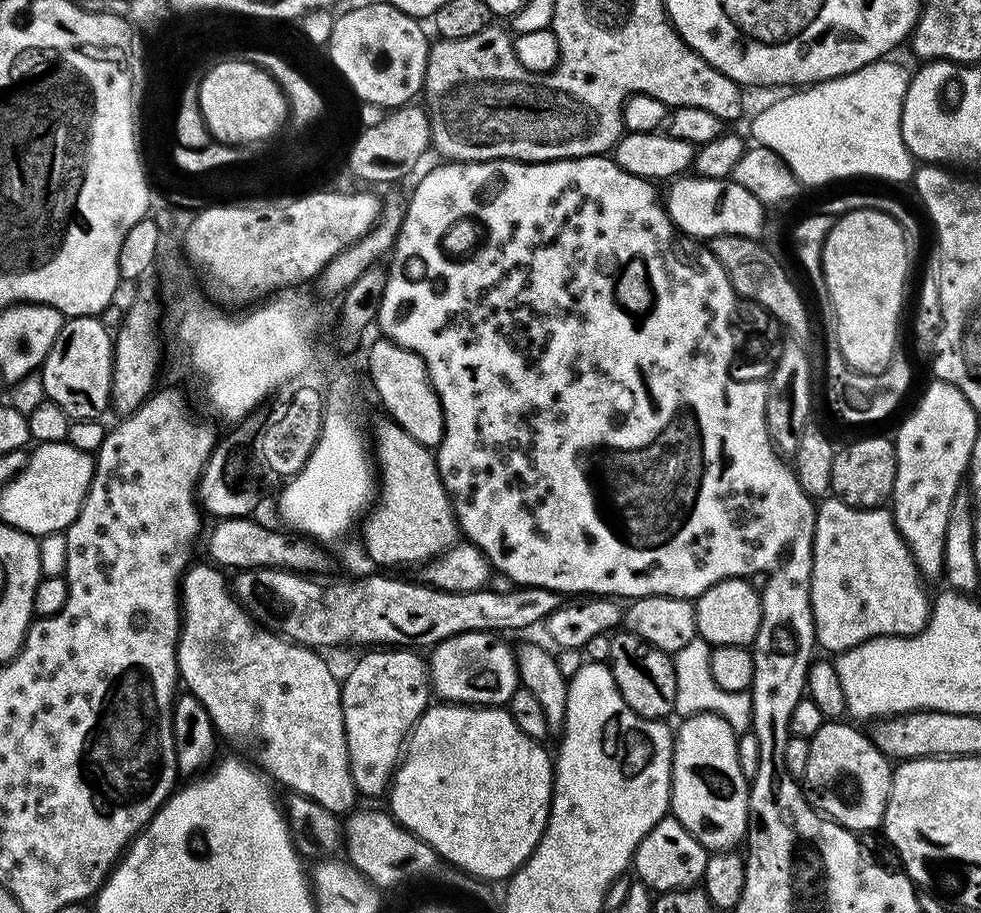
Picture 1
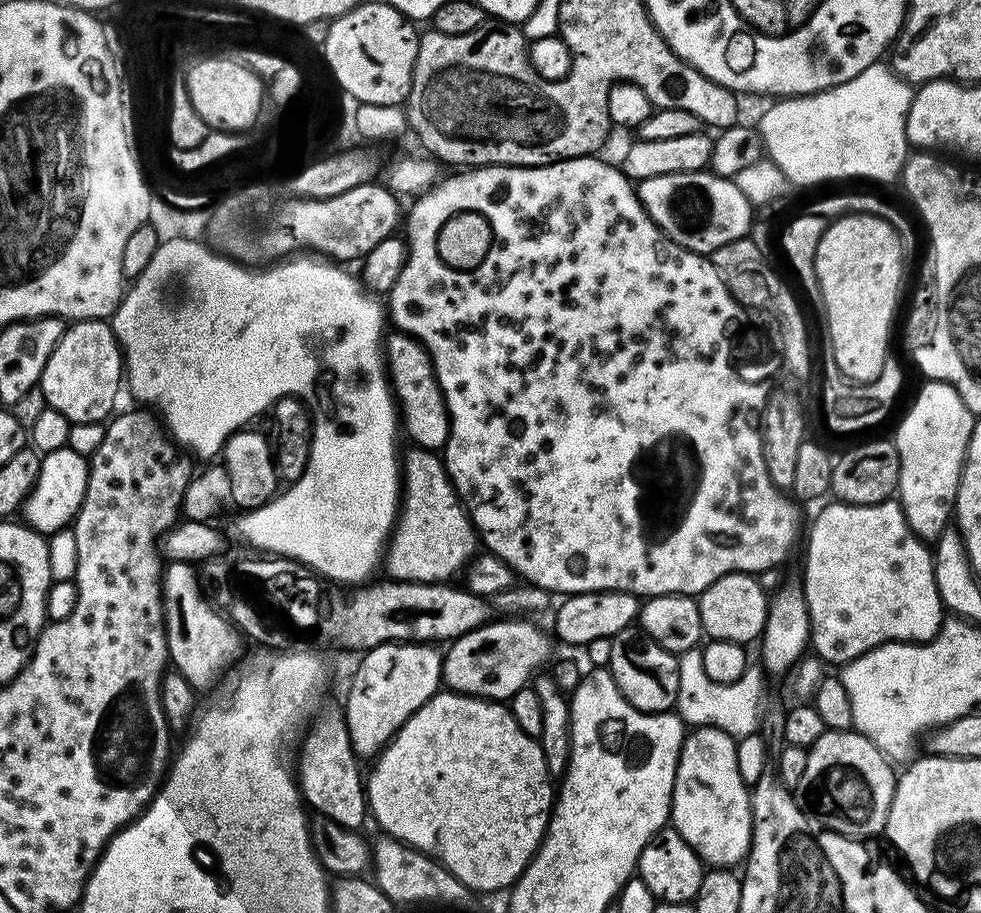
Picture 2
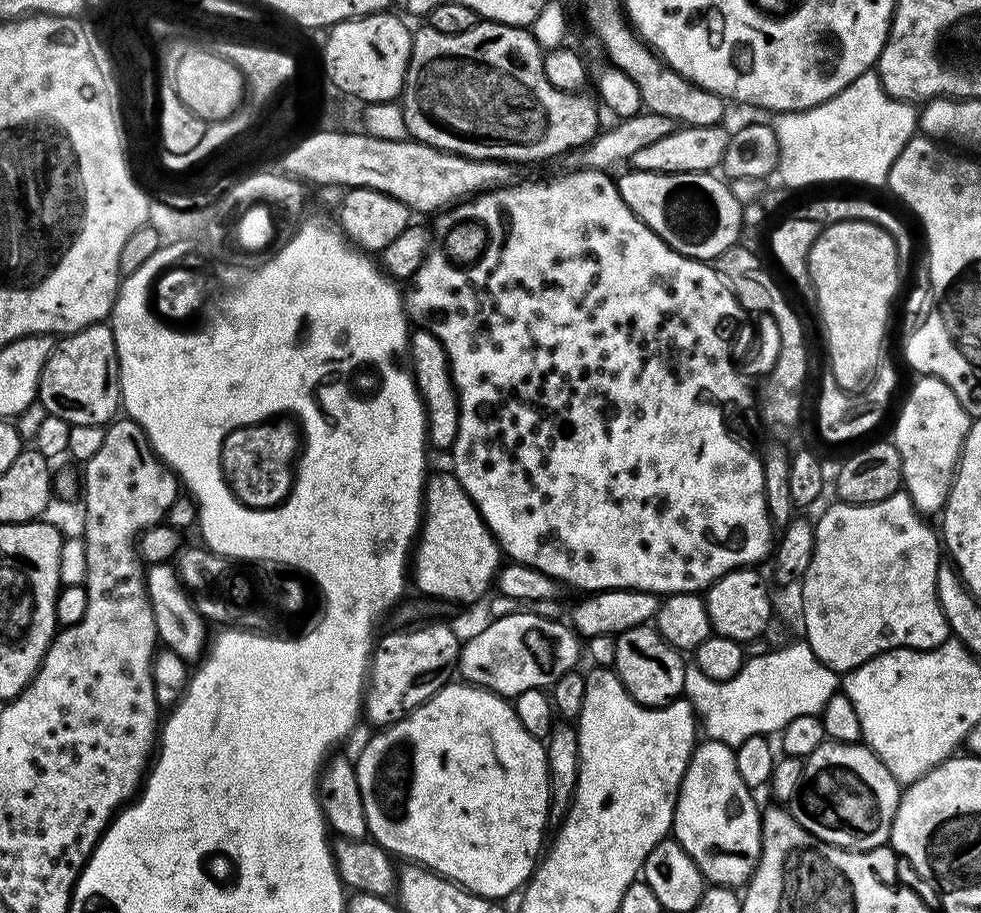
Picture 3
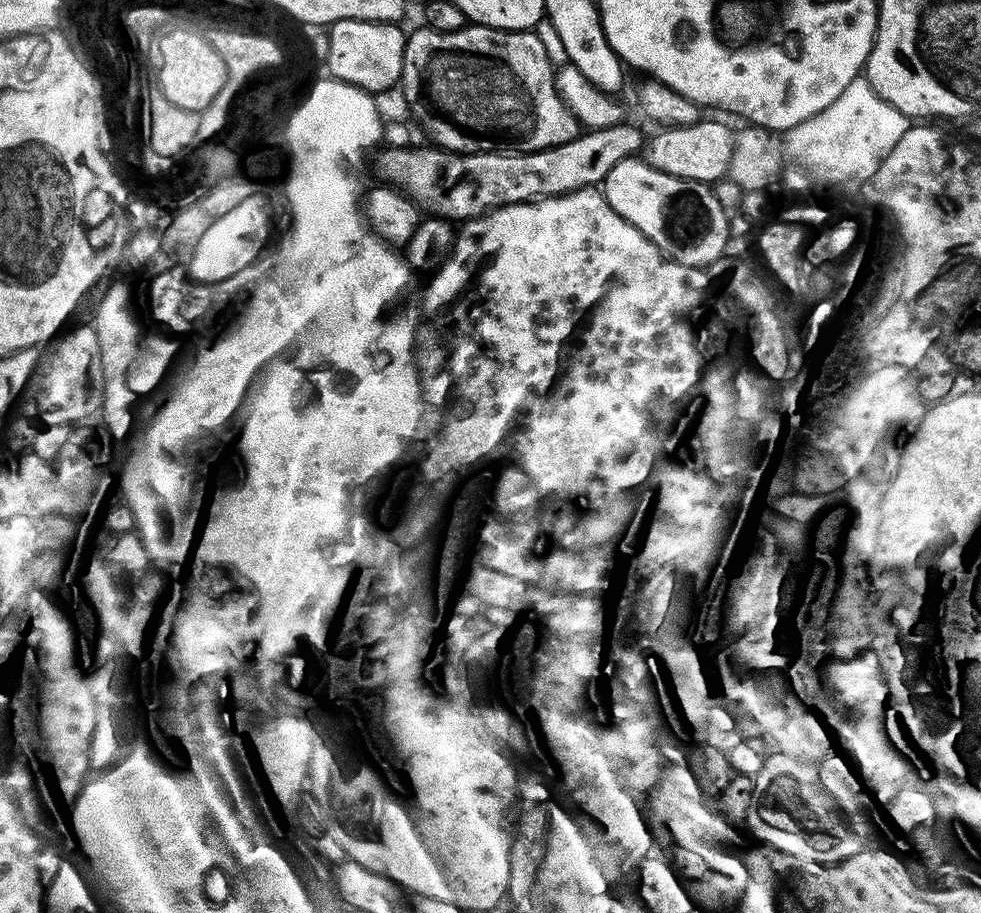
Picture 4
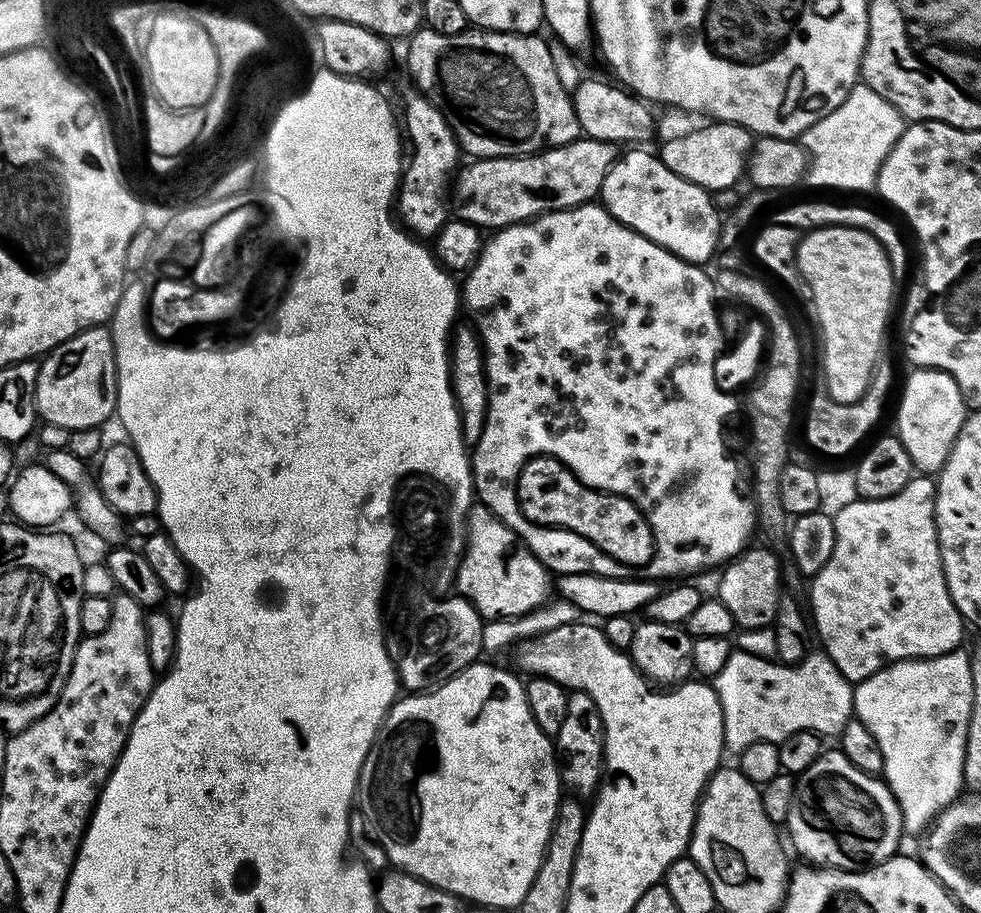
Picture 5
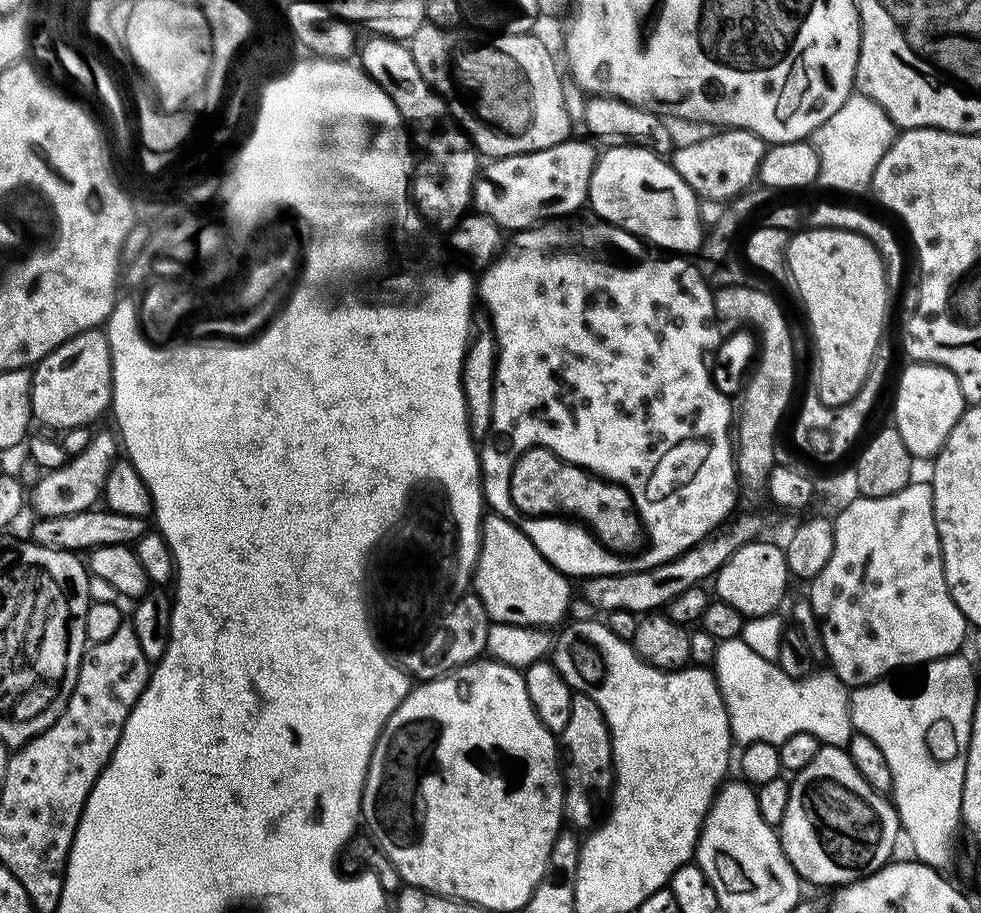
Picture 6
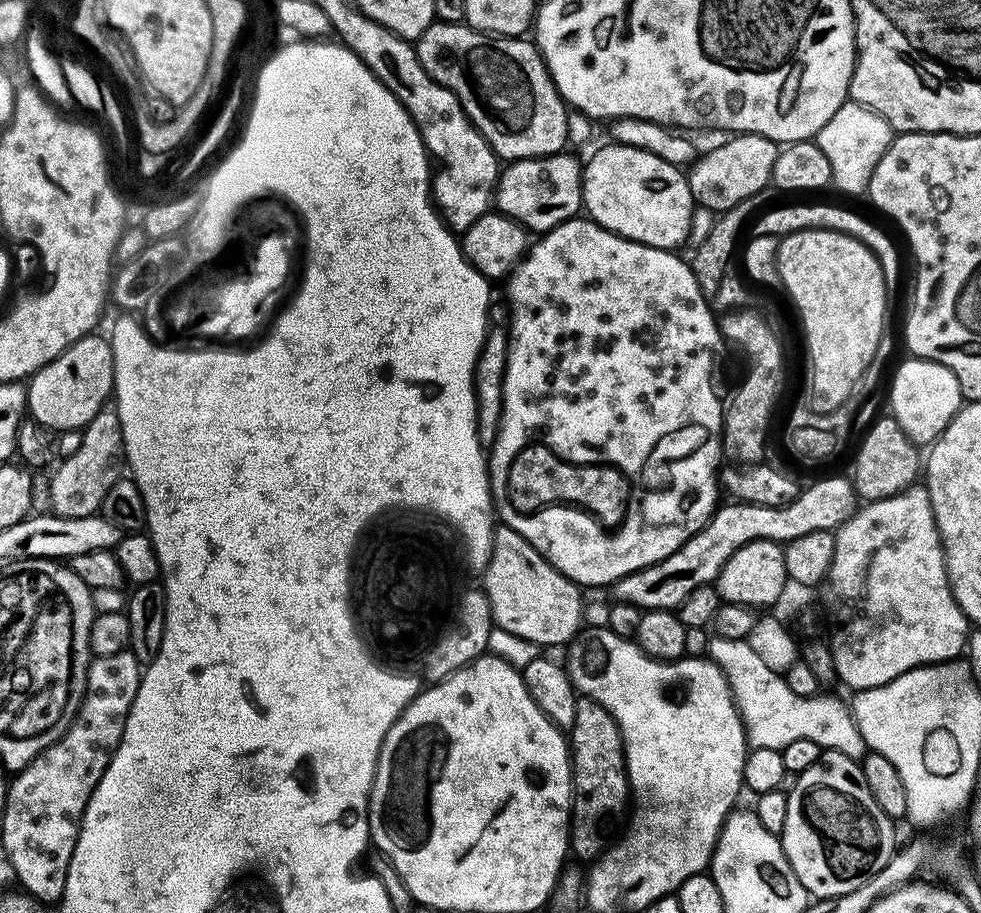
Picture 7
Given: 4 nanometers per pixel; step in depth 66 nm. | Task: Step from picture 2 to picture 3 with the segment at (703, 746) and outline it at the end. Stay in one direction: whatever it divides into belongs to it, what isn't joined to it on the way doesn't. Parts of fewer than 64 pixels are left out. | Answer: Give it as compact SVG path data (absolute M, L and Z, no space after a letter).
M701 739L692 750L692 757L684 771L680 790L676 798L676 809L672 815L671 835L684 847L686 854L694 858L698 870L705 881L716 886L732 886L740 880L747 881L760 860L760 817L761 809L756 809L753 789L742 782L736 765L736 753L729 744L717 740Z

